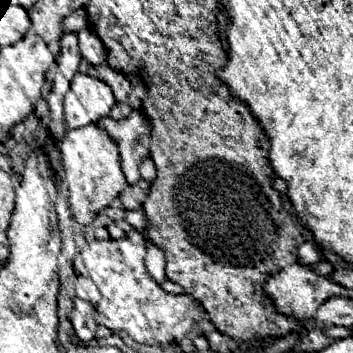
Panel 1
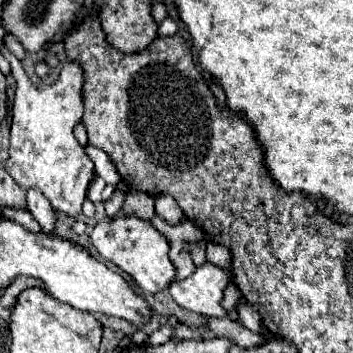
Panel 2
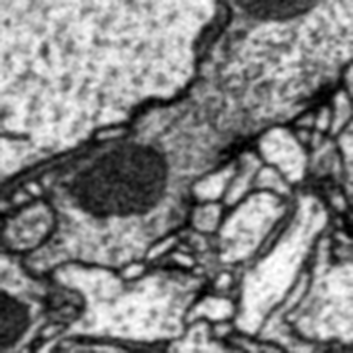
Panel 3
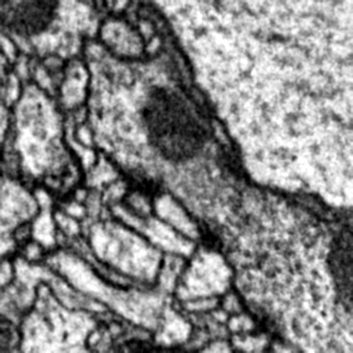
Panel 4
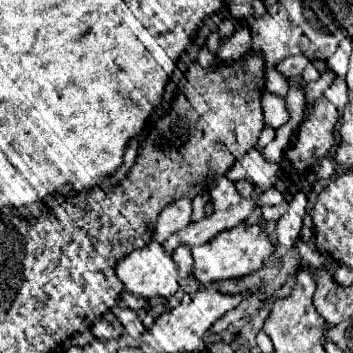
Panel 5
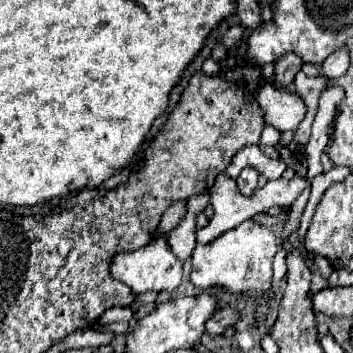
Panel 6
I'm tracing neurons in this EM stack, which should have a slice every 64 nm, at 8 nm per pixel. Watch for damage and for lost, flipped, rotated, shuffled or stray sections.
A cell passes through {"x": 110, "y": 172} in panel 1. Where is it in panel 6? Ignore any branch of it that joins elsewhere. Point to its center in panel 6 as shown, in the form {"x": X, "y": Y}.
{"x": 239, "y": 261}

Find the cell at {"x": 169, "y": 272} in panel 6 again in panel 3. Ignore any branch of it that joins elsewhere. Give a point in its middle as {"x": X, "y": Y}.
{"x": 277, "y": 146}

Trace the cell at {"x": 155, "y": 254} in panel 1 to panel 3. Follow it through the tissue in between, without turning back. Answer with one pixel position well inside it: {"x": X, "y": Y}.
{"x": 163, "y": 247}

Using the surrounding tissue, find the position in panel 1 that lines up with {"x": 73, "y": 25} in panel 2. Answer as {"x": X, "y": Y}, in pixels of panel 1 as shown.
{"x": 258, "y": 340}

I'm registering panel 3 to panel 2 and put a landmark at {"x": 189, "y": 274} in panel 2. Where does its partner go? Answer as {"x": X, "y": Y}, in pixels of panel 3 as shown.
{"x": 274, "y": 167}

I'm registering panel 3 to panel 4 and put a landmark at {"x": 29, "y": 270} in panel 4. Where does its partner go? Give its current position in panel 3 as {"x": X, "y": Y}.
{"x": 266, "y": 327}

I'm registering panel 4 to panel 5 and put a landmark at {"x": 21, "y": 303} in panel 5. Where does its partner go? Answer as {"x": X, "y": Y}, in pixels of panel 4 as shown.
{"x": 331, "y": 303}

